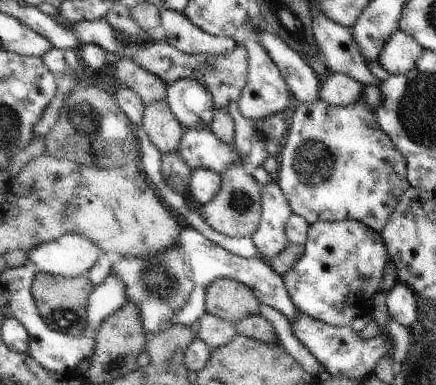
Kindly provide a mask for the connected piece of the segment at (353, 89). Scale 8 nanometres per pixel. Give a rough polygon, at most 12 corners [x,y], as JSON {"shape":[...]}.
{"shape":[[328,72],[321,101],[349,106],[364,99],[364,85],[349,74]]}

